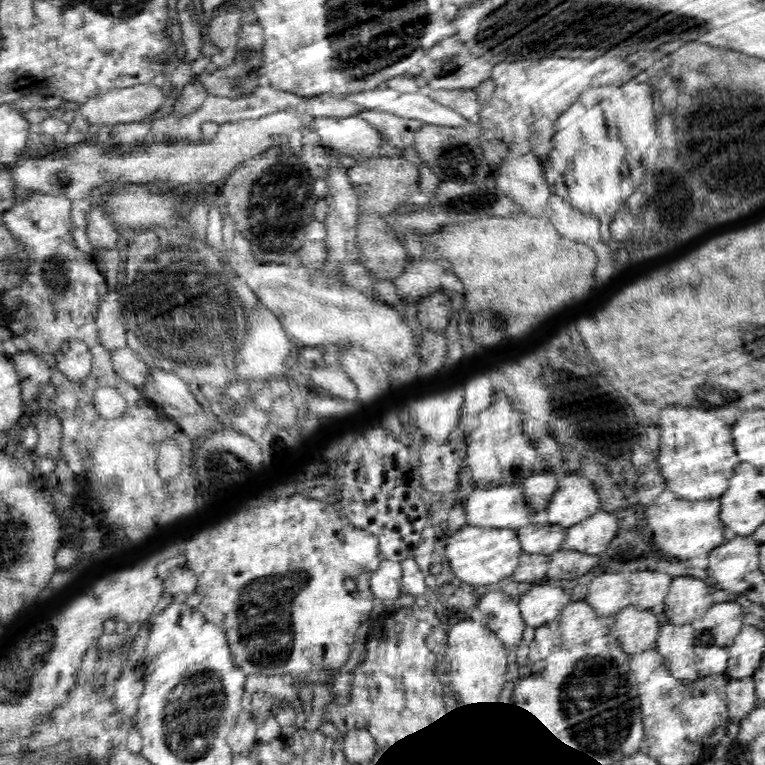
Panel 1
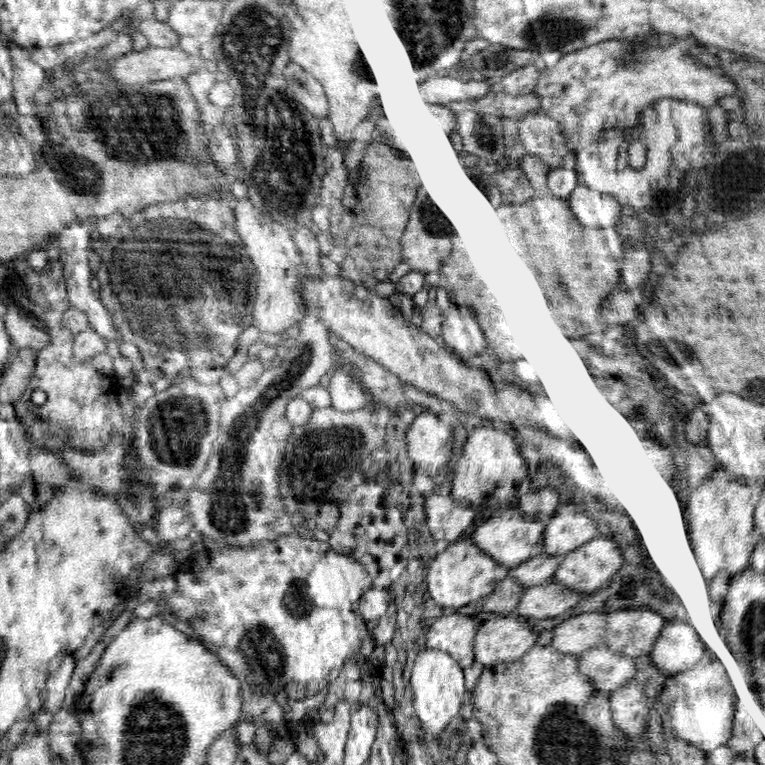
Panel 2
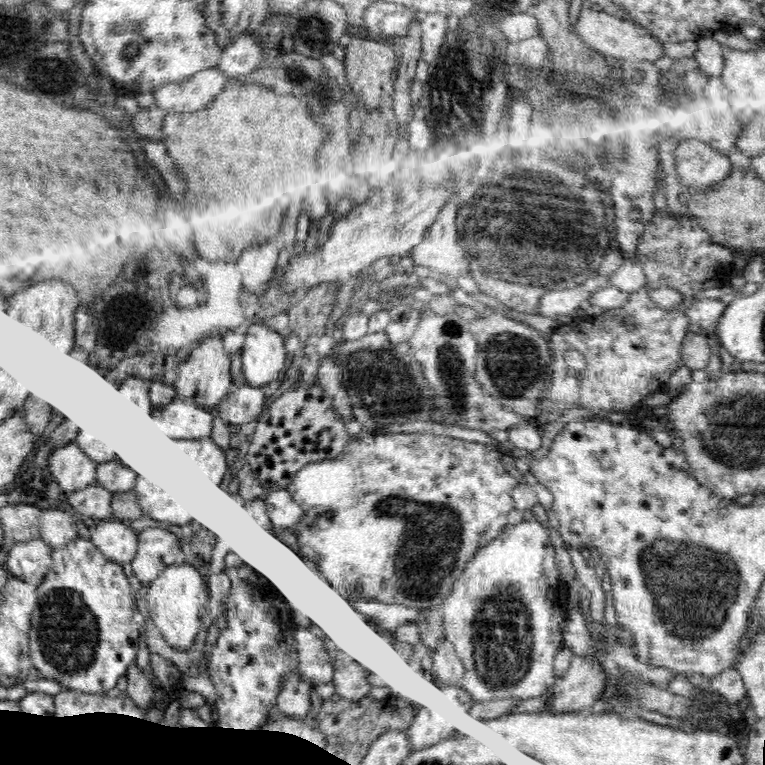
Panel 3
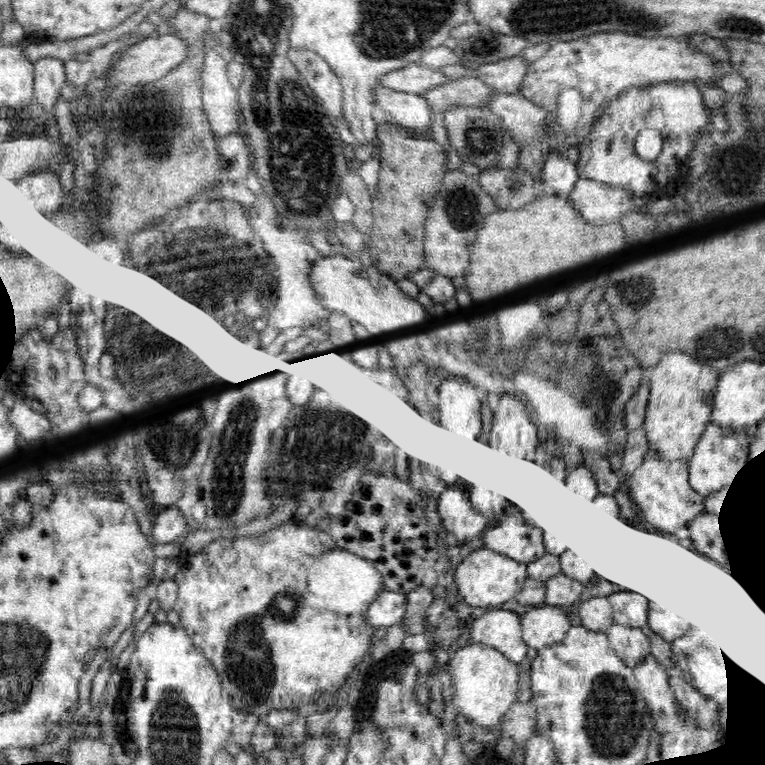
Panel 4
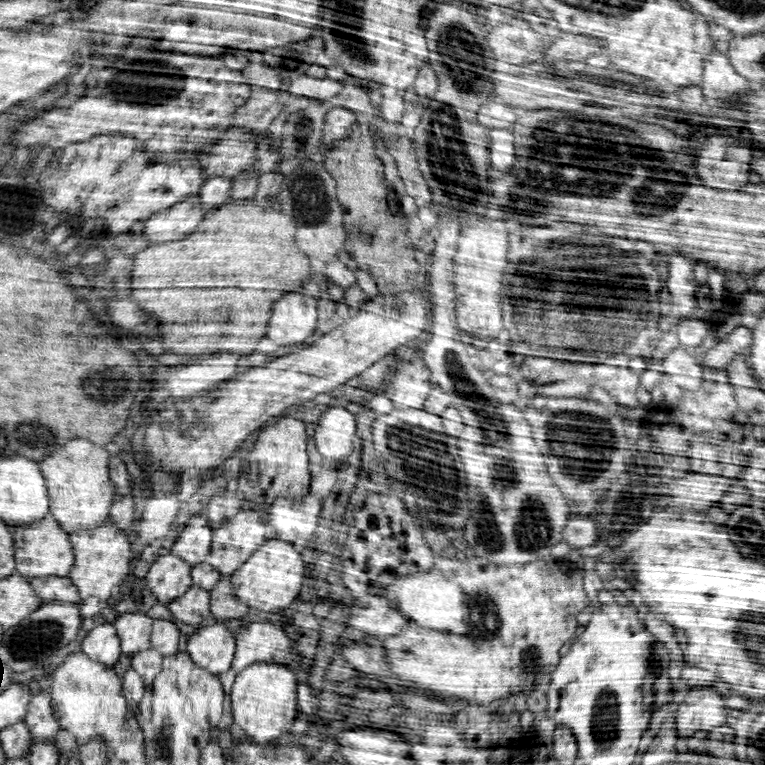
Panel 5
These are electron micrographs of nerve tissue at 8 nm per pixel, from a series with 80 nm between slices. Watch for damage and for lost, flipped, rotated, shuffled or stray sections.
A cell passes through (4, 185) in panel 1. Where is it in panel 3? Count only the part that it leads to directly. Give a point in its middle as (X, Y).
(759, 134)

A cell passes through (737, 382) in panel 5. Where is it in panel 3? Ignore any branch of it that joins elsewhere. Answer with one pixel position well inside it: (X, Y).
(695, 353)

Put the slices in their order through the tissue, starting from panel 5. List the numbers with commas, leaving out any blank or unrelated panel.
5, 2, 4, 3, 1

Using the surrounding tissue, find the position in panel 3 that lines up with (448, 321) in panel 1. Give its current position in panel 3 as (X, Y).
(307, 235)

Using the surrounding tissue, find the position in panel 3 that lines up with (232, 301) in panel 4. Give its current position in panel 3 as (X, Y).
(498, 237)

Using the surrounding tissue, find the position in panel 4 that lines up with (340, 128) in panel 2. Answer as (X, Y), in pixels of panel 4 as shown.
(352, 105)

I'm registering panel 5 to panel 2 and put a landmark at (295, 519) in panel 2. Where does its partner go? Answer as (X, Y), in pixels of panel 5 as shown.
(468, 536)

